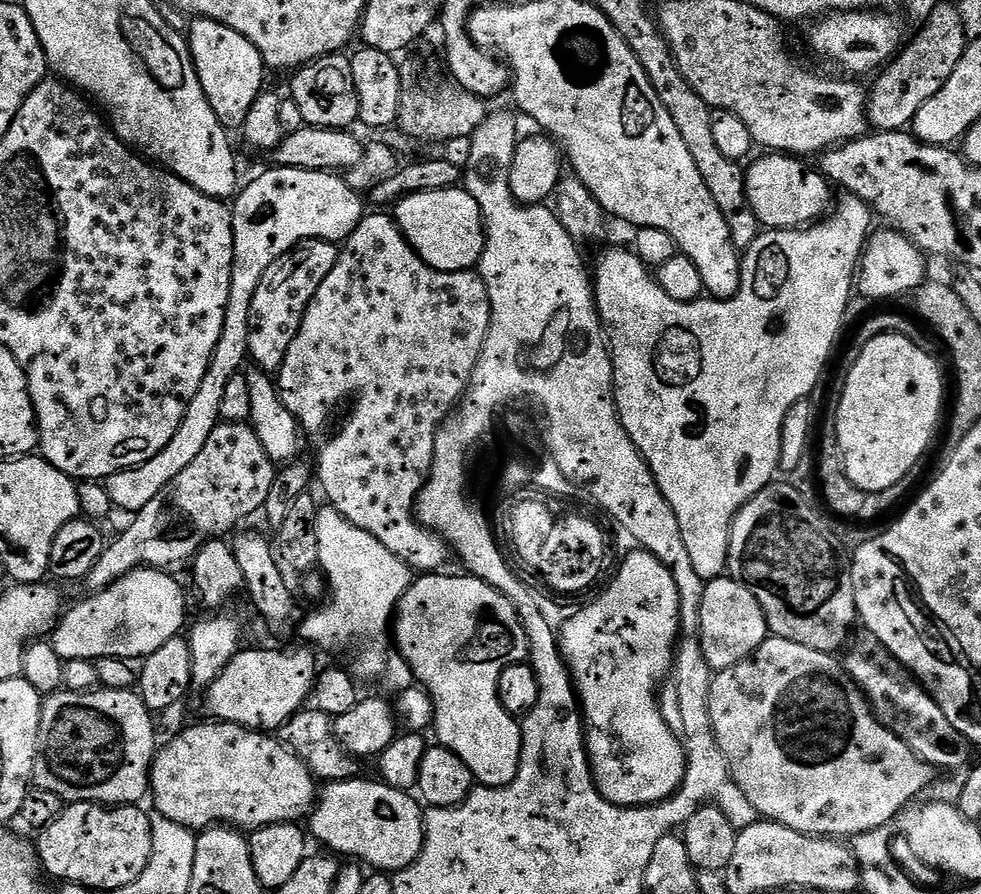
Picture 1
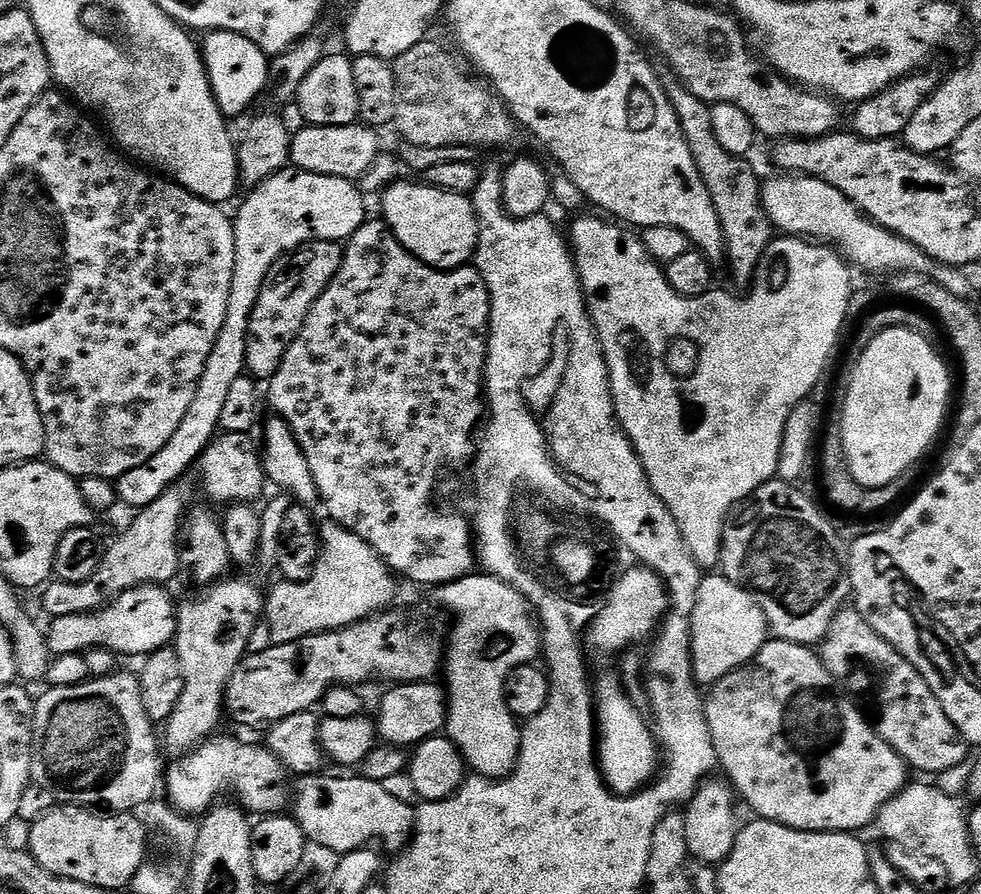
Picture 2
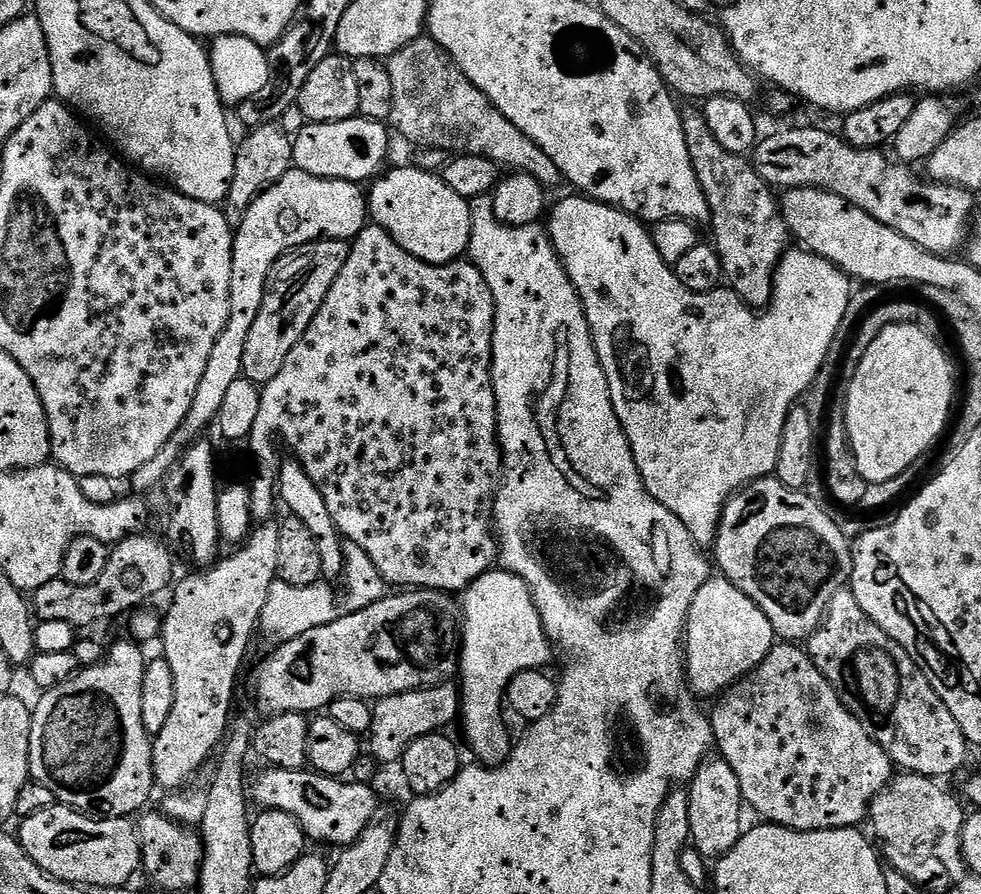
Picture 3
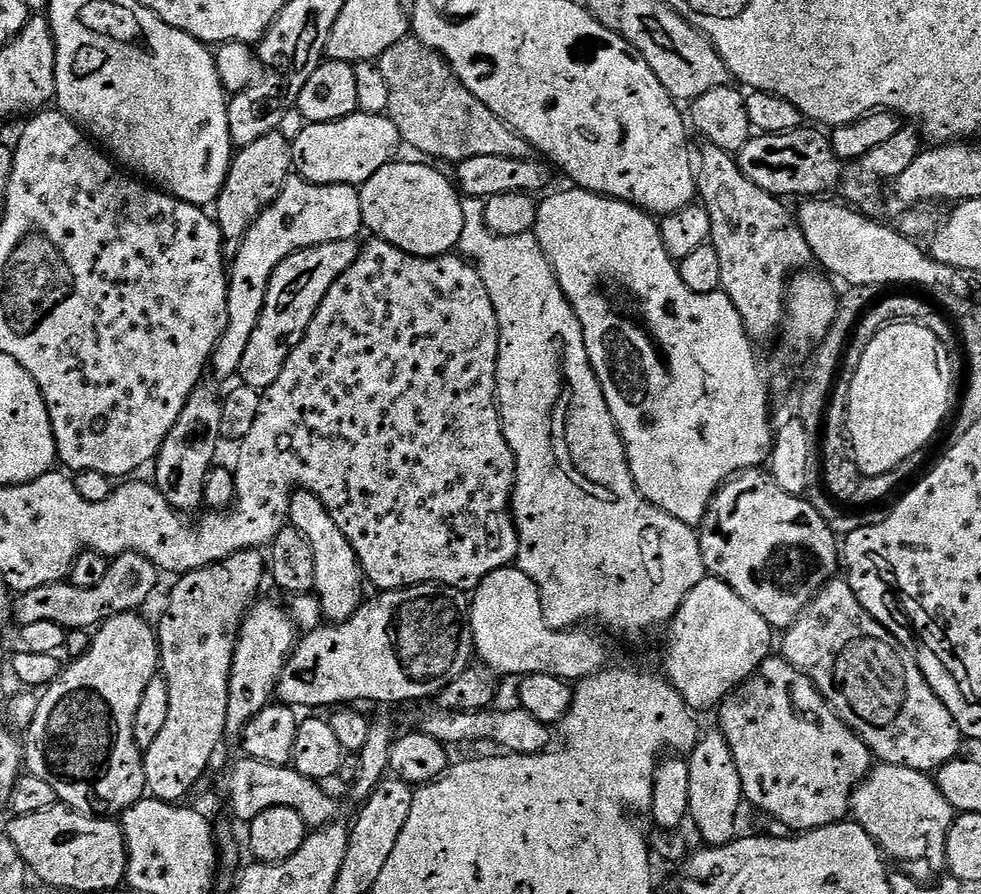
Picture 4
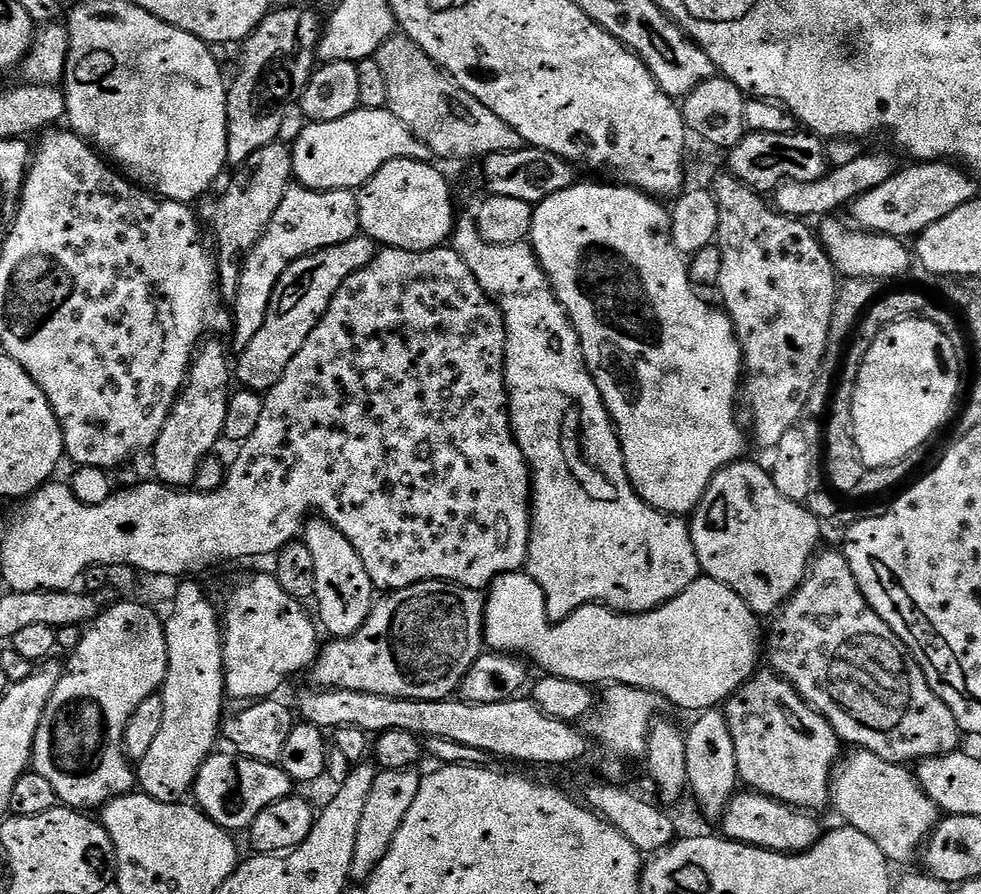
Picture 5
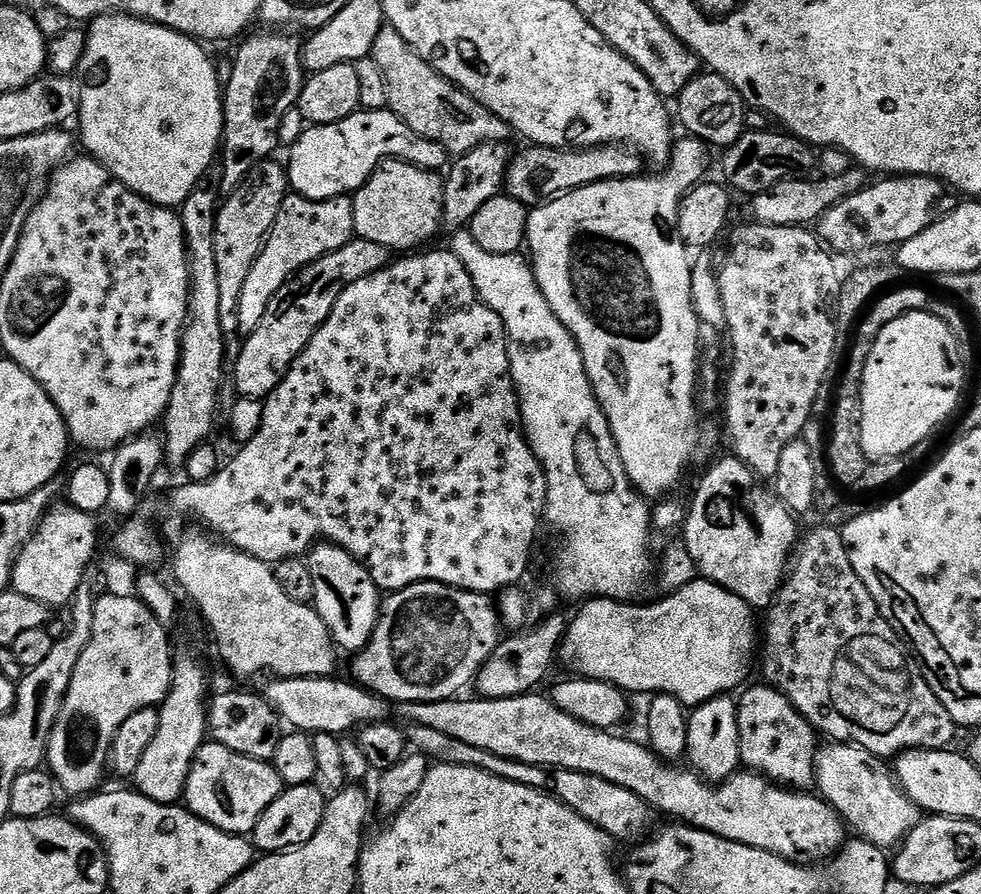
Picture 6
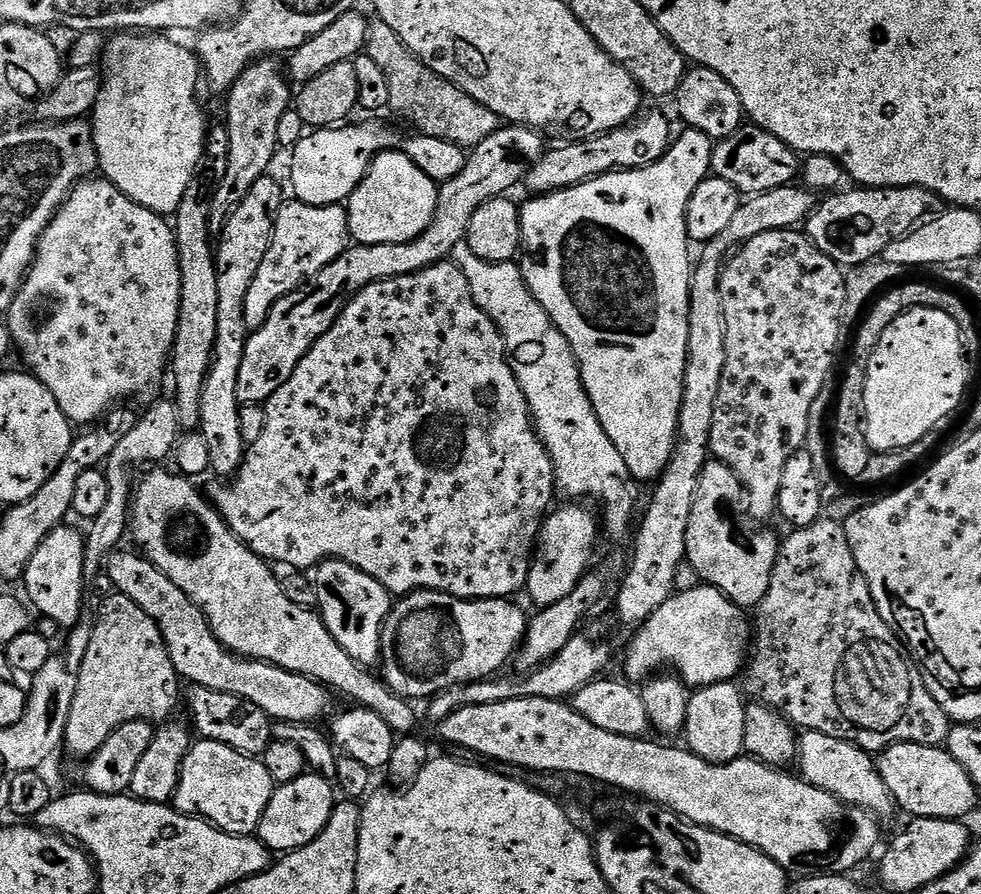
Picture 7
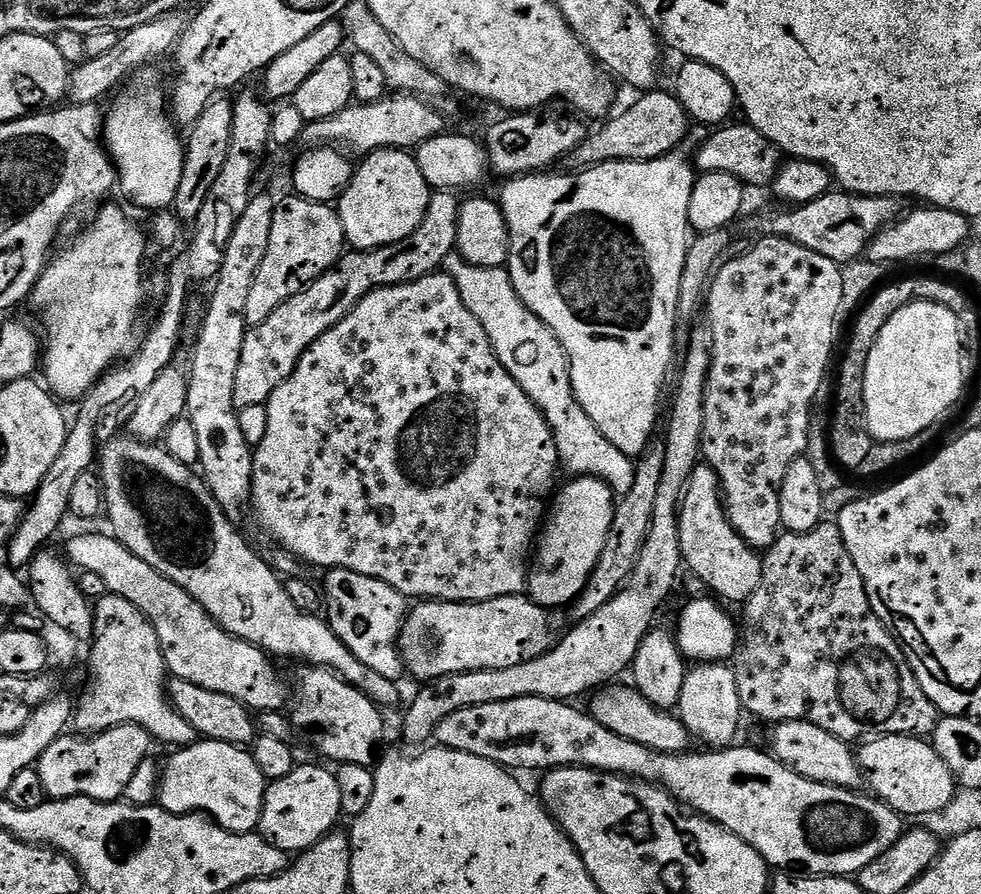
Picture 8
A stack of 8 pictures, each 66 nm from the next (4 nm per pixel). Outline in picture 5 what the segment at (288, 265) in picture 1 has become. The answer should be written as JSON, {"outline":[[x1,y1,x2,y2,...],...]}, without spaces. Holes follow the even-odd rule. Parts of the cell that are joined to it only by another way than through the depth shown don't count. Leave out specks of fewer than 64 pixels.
{"outline":[[358,234,350,238,350,242,342,242,338,246,323,248,317,252,298,258,278,278,278,286,274,286,274,294,270,294,270,306,266,310,266,322,262,322,262,330,254,334,254,342,239,353,240,361,235,361,234,376,240,380,250,392,265,393,282,378,286,366,302,350,302,342,310,338,310,330,318,326,318,322,328,313,334,294,358,270,370,266,376,257,378,245,368,236]]}

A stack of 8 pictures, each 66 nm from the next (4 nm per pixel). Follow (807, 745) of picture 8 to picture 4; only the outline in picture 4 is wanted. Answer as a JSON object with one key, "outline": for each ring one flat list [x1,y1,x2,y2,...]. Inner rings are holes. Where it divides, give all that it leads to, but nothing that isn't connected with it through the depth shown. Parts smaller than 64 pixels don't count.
{"outline":[[877,763,852,795,851,815,870,834,885,857,896,860,944,860,954,810,935,779,906,766]]}

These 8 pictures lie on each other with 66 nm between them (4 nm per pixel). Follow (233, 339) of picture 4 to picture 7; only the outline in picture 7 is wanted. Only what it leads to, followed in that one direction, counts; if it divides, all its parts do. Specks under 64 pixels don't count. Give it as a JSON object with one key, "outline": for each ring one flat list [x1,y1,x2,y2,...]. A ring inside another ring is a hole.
{"outline":[[295,198,289,199,280,208,274,226,266,258,250,282,250,294,246,294,246,326,250,330,260,328,266,322,274,302,290,294,311,276,318,275,334,258,338,258,350,246,348,234,348,210,344,204,310,206]]}

